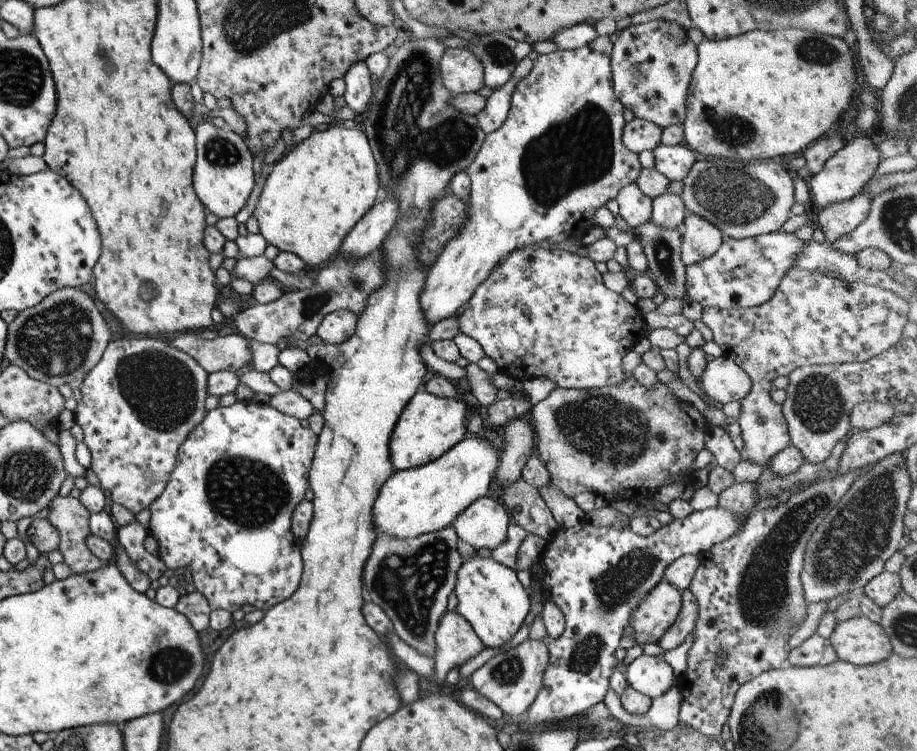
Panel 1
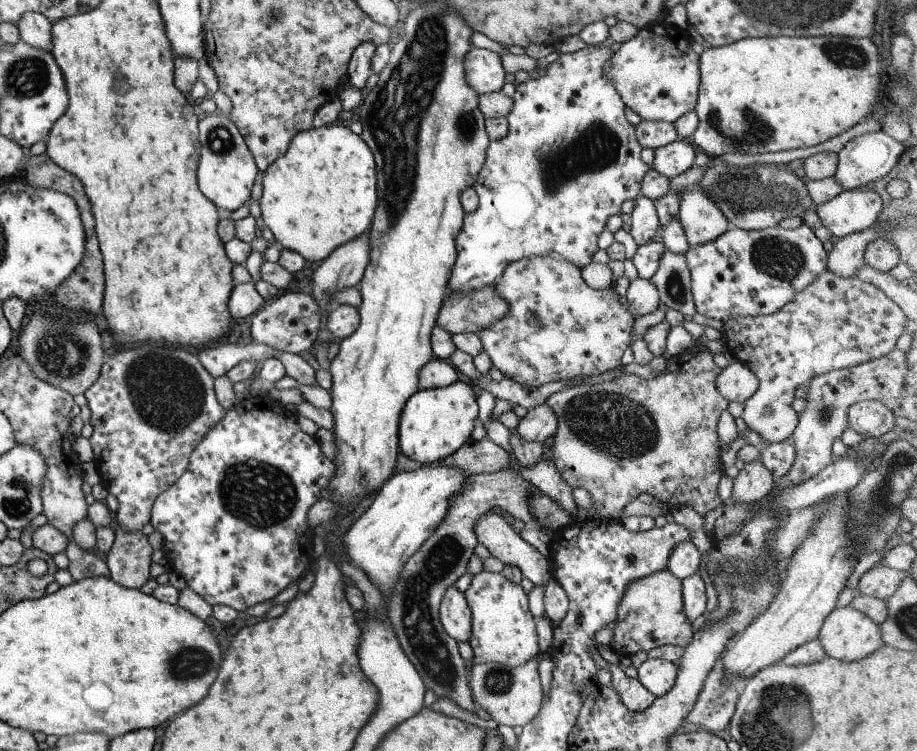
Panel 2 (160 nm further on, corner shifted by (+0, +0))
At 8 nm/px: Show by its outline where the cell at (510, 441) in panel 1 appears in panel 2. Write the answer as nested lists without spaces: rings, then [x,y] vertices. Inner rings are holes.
[[[545,403],[530,408],[515,430],[529,442],[547,444],[556,431],[556,416]]]

